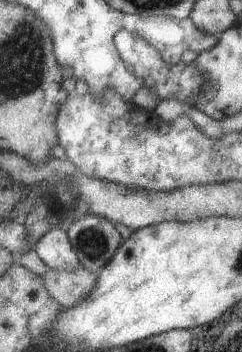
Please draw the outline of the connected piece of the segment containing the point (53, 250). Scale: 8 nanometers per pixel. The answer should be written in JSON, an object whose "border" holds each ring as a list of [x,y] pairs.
{"border":[[[60,228],[51,229],[40,236],[32,249],[49,269],[60,271],[81,269],[81,264],[73,252],[67,233]]]}

